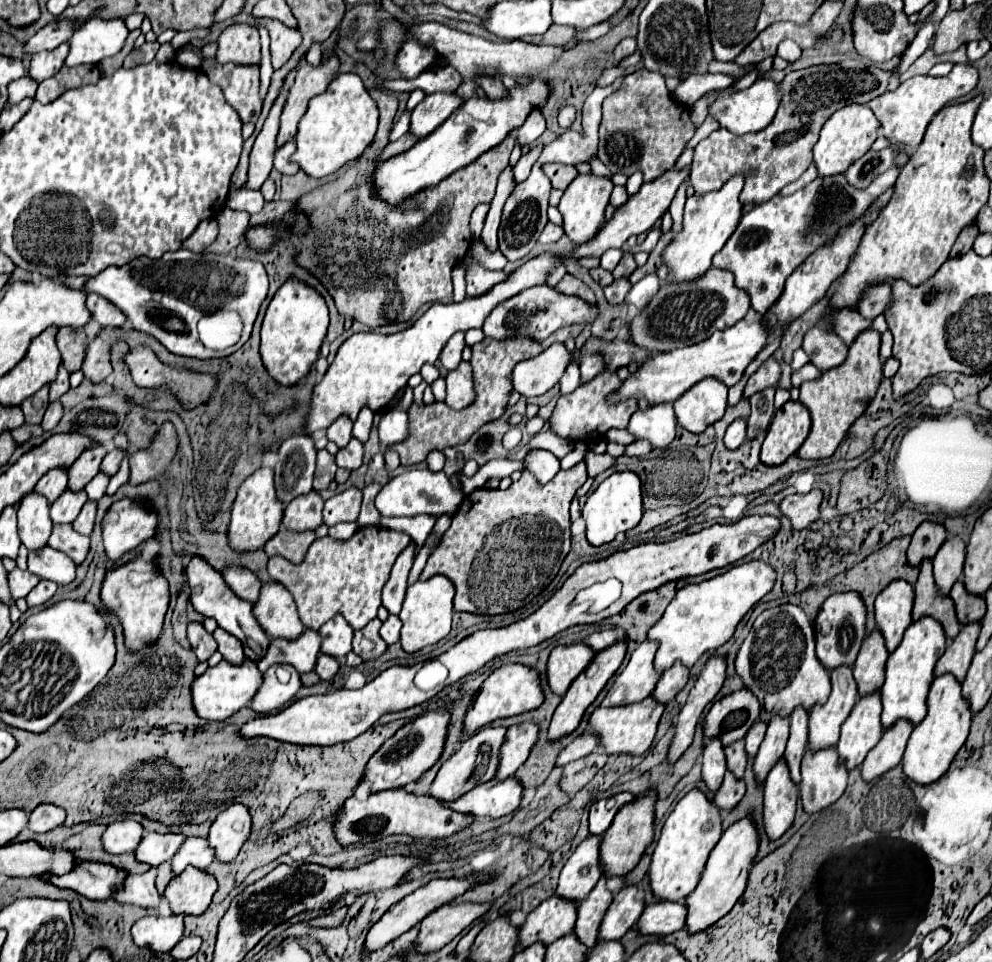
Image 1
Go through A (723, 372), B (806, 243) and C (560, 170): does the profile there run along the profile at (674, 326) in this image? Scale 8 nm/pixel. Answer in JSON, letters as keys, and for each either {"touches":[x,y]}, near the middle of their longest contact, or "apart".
{"A":{"touches":[699,341]},"B":{"touches":[735,283]},"C":"apart"}

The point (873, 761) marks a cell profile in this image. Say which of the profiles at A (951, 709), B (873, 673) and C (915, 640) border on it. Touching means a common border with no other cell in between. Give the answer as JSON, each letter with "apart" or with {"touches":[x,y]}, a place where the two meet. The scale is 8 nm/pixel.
{"A":{"touches":[907,743]},"B":"apart","C":{"touches":[899,719]}}

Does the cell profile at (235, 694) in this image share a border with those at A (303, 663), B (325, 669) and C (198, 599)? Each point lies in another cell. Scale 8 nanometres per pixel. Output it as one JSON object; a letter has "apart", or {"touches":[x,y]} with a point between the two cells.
{"A":{"touches":[258,667]},"B":"apart","C":{"touches":[250,657]}}

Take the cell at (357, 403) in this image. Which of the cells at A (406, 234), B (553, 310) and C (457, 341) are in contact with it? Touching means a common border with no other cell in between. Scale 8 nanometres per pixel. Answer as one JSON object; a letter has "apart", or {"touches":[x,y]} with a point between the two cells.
{"A":{"touches":[442,301]},"B":{"touches":[509,299]},"C":{"touches":[449,340]}}

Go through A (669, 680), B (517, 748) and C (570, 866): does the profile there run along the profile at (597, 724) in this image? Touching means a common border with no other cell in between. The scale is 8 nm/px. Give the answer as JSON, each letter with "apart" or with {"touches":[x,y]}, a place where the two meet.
{"A":{"touches":[657,701]},"B":"apart","C":"apart"}

